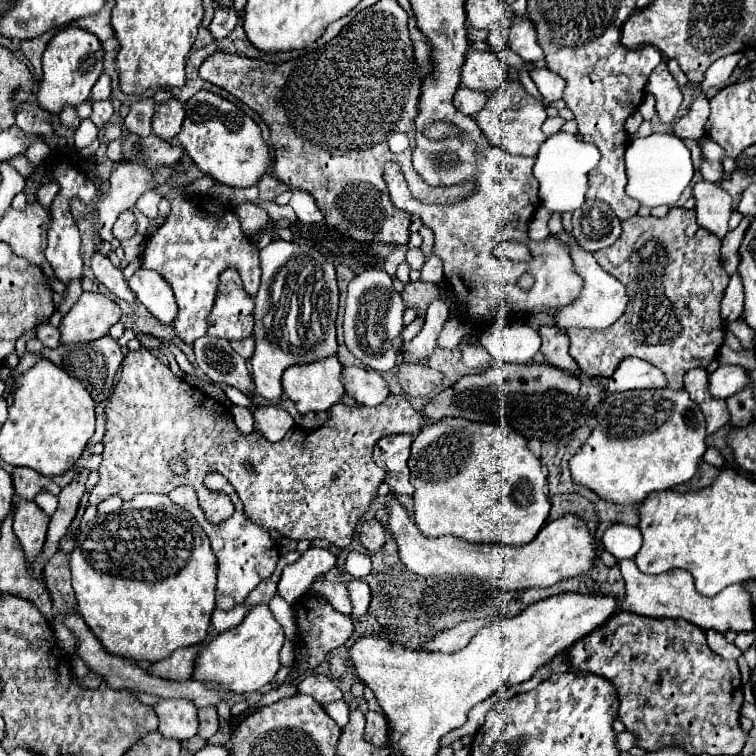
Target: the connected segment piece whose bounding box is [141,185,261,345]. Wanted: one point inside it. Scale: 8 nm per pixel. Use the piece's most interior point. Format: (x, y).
(197, 241)

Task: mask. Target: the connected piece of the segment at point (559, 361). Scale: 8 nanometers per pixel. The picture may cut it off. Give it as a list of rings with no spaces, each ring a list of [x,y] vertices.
[[[543,325],[543,327],[539,327],[539,333],[543,339],[541,353],[545,355],[545,361],[555,367],[561,367],[569,373],[581,375],[579,367],[575,365],[575,359],[569,355],[569,341],[567,341],[565,331],[551,327],[551,325]]]

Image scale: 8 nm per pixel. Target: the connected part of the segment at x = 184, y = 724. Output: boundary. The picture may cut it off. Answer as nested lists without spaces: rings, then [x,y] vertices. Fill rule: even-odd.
[[[161,699],[159,705],[153,707],[157,717],[159,717],[159,733],[169,739],[191,739],[197,735],[197,707],[189,699]]]

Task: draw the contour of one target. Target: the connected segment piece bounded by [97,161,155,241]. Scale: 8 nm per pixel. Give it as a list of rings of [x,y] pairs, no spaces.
[[[121,161],[111,173],[111,187],[99,199],[99,235],[103,241],[111,241],[111,227],[117,221],[119,213],[131,209],[135,201],[147,191],[155,187],[153,179],[155,171],[147,165],[137,165],[129,161]]]

